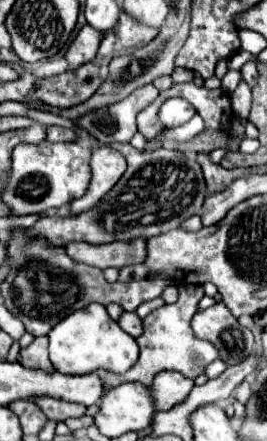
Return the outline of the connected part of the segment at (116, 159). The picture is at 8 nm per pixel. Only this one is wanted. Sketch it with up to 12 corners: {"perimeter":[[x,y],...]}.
{"perimeter":[[99,145],[91,183],[71,213],[91,209],[125,173],[125,157]]}

